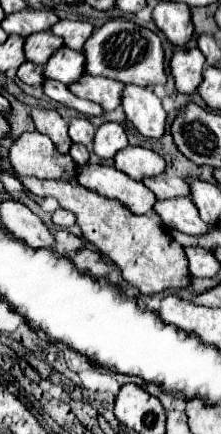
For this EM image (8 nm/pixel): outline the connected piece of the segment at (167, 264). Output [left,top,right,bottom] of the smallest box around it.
[29,177,191,295]

